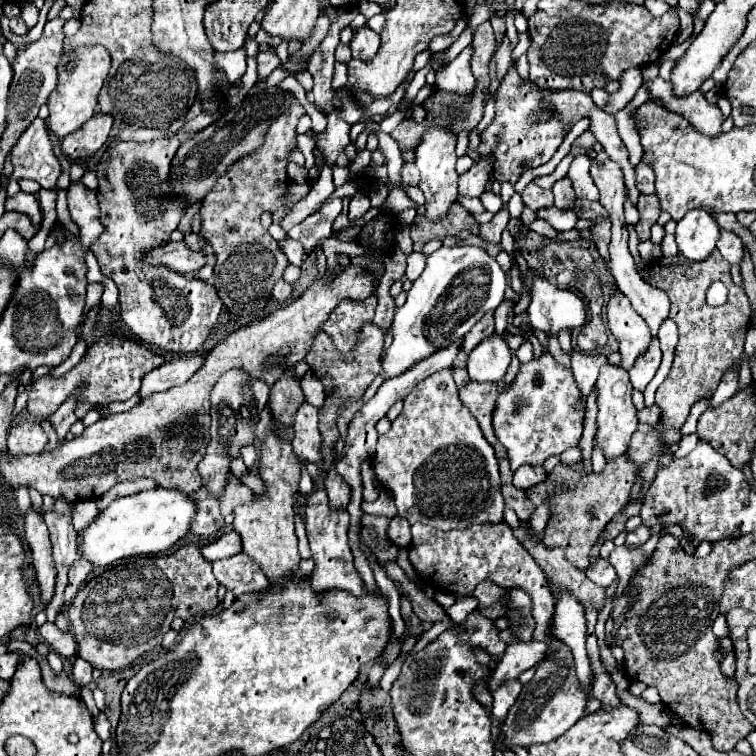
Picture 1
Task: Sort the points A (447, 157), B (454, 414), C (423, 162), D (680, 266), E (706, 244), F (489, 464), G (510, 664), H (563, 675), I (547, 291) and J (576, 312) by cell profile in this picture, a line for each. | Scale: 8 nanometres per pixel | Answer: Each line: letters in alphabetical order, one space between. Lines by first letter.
A C
B F
D
E
G
H
I J

